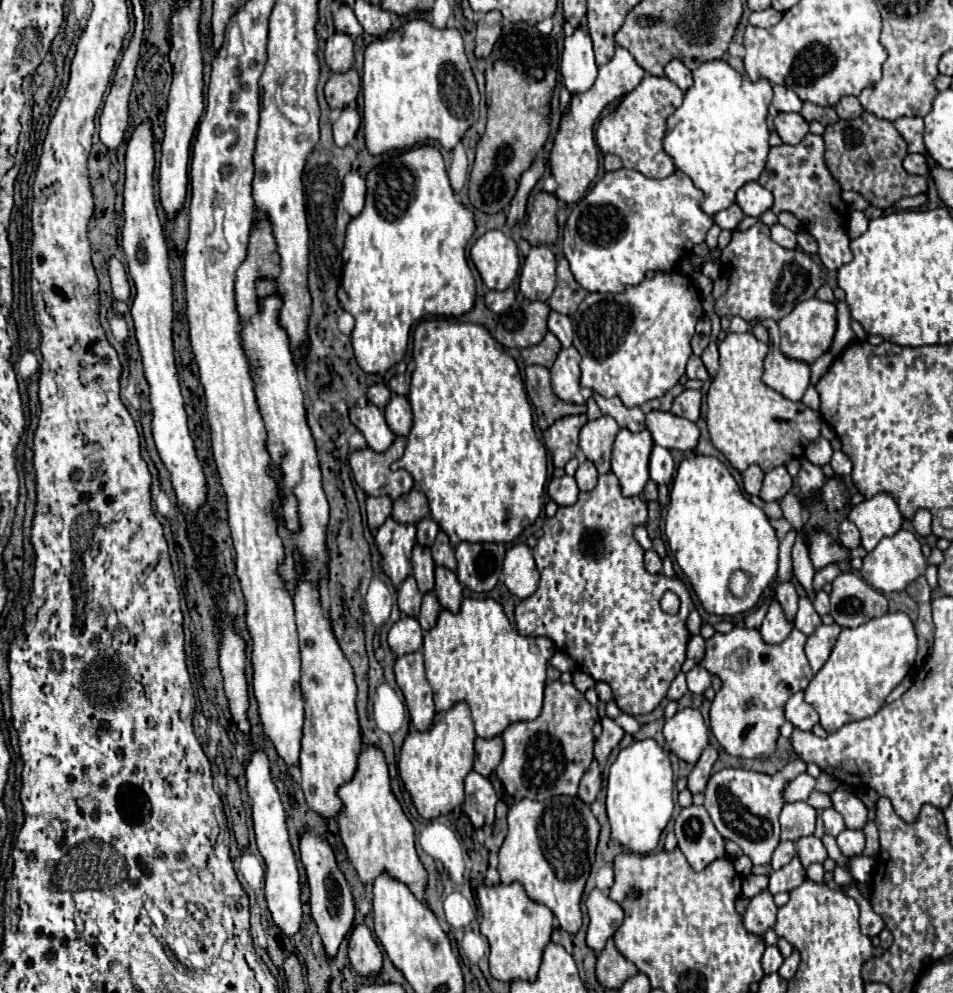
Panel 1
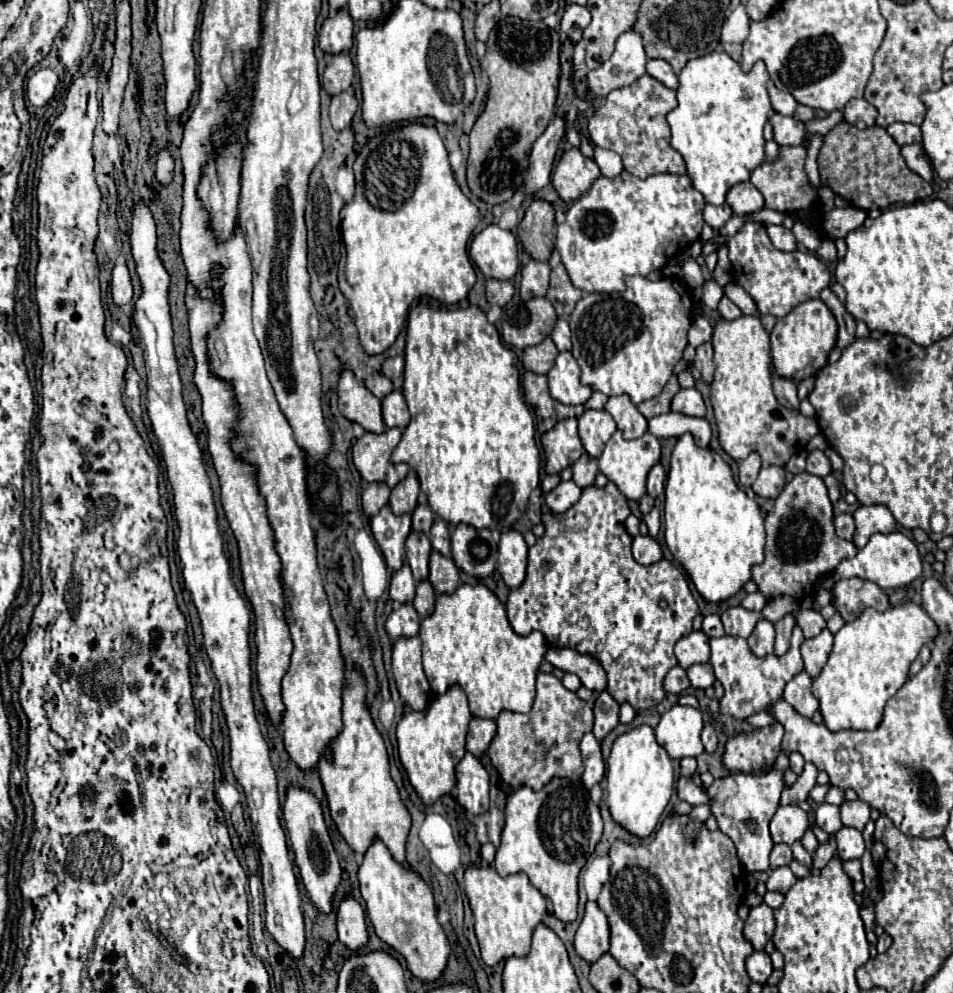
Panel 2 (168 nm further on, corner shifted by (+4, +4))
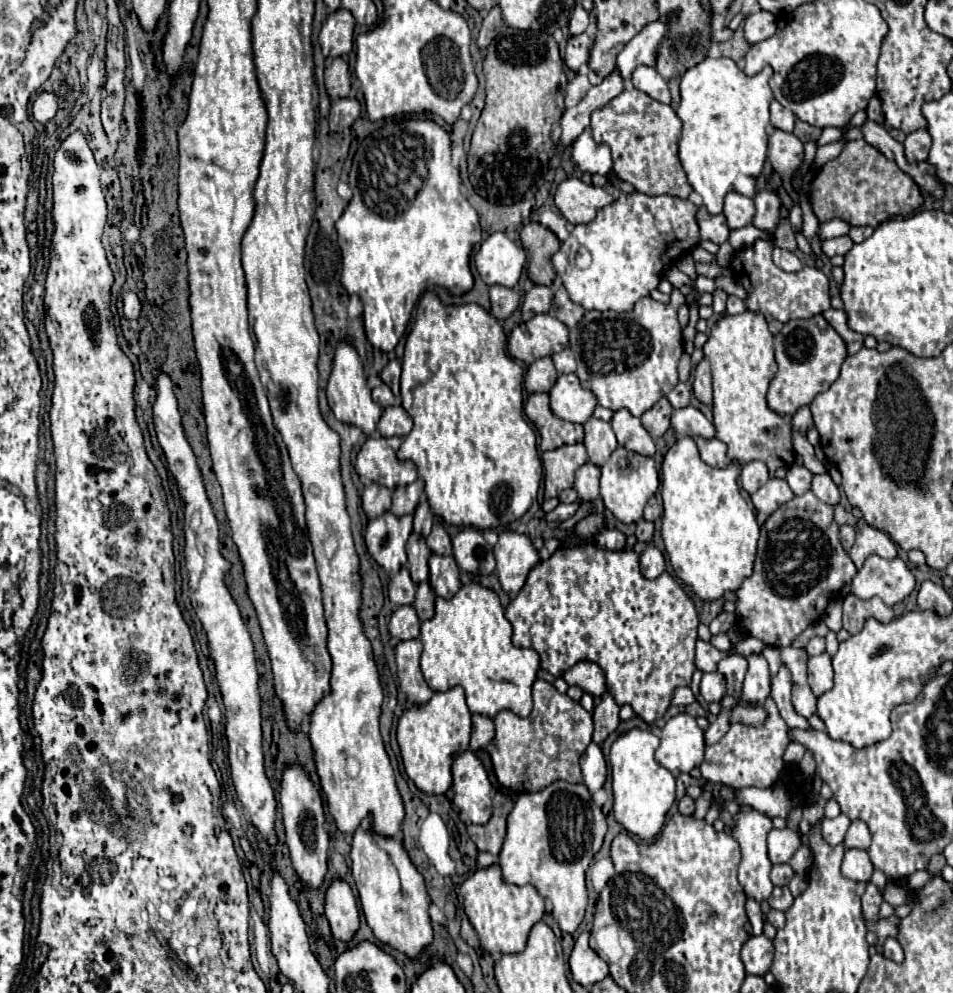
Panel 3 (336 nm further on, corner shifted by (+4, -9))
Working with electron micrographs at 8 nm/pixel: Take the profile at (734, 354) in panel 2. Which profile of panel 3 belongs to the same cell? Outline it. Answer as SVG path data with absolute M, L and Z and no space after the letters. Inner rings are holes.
M752 311L740 315L724 315L708 335L704 357L710 359L714 377L714 427L716 437L728 445L728 459L734 463L750 463L754 459L768 465L770 475L780 467L794 465L794 447L788 421L772 411L766 403L768 385L776 373L772 333L762 315Z

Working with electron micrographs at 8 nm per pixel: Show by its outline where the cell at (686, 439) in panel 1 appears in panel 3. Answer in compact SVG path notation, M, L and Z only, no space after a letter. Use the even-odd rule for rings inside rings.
M694 437L696 445L698 445L698 451L700 451L700 457L704 463L712 465L712 467L728 467L730 461L726 457L726 445L712 437L712 439L704 439L704 437Z

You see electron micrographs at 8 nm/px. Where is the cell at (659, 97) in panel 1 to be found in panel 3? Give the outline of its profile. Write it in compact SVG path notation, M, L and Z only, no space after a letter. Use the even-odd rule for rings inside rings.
M624 89L608 105L592 113L592 137L612 151L614 171L636 191L646 195L674 195L686 199L692 187L678 161L678 137L682 121L670 105L654 101L644 91Z

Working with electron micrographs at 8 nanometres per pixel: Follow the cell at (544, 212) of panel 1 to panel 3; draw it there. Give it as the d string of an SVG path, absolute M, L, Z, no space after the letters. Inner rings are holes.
M530 221L522 227L520 241L528 255L528 277L536 285L550 287L556 277L550 259L560 249L560 241L548 227L544 227L536 221Z

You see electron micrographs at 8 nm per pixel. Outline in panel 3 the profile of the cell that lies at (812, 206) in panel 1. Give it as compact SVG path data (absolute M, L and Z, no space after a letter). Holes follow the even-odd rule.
M762 189L756 193L754 203L756 203L756 215L752 225L764 231L774 231L778 225L778 211L782 205L780 197L770 189Z

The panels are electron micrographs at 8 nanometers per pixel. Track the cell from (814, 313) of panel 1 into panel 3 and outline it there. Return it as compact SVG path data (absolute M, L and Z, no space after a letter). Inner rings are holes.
M822 315L788 321L774 337L774 349L778 371L770 381L768 405L780 415L794 415L798 407L810 405L818 393L826 391L838 379L840 365L848 355L844 341Z

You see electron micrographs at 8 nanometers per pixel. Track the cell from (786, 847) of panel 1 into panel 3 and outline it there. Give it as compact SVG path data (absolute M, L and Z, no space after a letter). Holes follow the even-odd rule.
M782 863L782 865L774 865L774 867L772 867L770 879L772 879L774 885L788 885L790 879L792 879L792 875L794 875L792 867L786 865L786 863Z

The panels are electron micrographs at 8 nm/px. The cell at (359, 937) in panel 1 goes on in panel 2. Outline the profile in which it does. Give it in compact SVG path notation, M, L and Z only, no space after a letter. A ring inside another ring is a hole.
M346 894L338 904L336 928L338 928L340 942L346 944L350 950L358 950L368 942L364 910L360 902L354 900L350 894Z

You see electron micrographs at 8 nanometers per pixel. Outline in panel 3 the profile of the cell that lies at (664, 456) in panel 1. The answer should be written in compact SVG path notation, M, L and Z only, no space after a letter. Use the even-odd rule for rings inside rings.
M652 497L652 499L646 503L646 507L644 507L644 519L656 521L658 517L660 517L660 505L658 505L658 499Z

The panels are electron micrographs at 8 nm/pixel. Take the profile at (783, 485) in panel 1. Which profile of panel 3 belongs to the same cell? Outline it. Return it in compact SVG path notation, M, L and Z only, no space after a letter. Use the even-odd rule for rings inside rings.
M770 477L756 493L752 493L752 503L758 511L772 515L780 505L788 503L794 497L788 483L784 479Z

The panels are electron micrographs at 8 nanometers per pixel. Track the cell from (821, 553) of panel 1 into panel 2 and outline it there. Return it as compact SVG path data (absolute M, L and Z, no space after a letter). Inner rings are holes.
M808 472L796 474L790 484L780 492L774 502L774 510L766 516L766 560L752 566L752 582L768 598L792 596L804 600L816 592L816 580L828 576L844 558L854 558L858 548L840 540L834 530L834 512L830 510L830 498L824 482Z

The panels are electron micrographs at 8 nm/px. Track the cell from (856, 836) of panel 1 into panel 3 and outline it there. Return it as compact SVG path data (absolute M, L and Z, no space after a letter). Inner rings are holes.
M846 849L844 861L842 861L842 875L852 881L870 881L872 875L872 861L868 857L868 851L864 849Z

